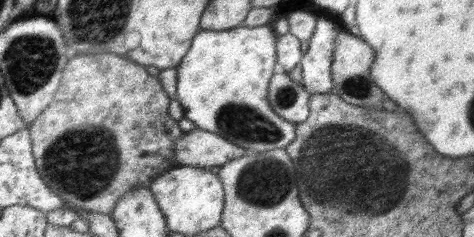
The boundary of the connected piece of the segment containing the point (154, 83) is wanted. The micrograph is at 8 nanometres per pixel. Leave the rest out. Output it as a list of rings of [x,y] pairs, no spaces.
[[[102,53],[70,59],[50,105],[28,126],[40,178],[70,207],[110,216],[120,197],[138,188],[148,188],[159,176],[180,166],[174,161],[172,148],[184,132],[168,113],[169,101],[159,78],[126,57]]]

